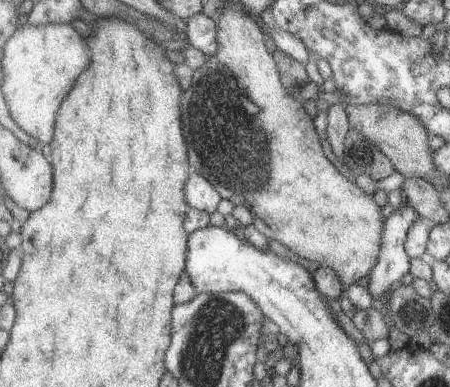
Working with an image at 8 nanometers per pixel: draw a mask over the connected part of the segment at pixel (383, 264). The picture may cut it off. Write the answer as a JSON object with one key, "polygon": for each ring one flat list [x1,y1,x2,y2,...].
{"polygon":[[406,203,385,217,377,263,369,273,367,289,371,298,382,301,381,296,390,293,409,271,409,255,405,253,405,239,409,225,418,214]]}

